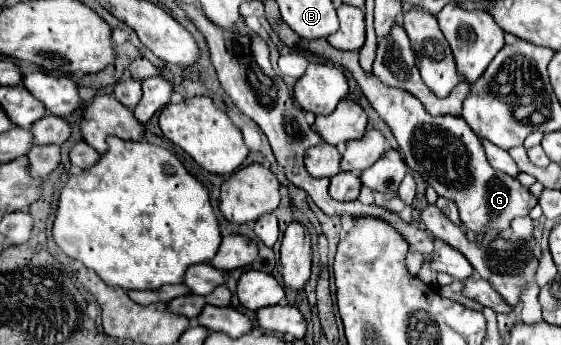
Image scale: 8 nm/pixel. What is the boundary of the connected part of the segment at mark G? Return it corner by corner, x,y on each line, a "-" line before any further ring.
302,39
300,45
320,55
324,53
326,59
346,67
354,75
364,97
378,111
378,115
386,121
392,135
396,137
406,165
416,175
422,175
422,179
440,197
454,199
460,211
462,227
470,235
474,237
486,235
492,227
492,231
496,231
498,237
504,237
506,229
510,227
510,221
514,217
526,217
530,209
538,203
538,199
530,193
528,187
520,185
514,177
490,167
480,139
474,135
474,131
468,127
468,123
462,117
430,115
422,107
422,103
410,93
406,93
404,89
386,87
374,73
366,73
358,63
356,51
336,51
326,41
304,41

